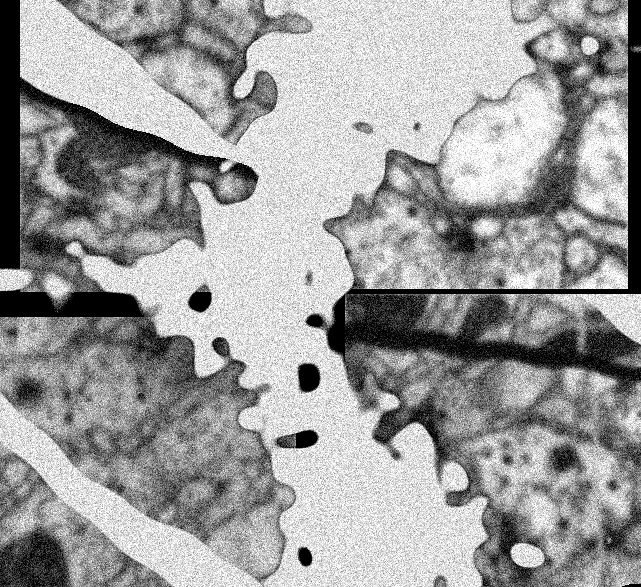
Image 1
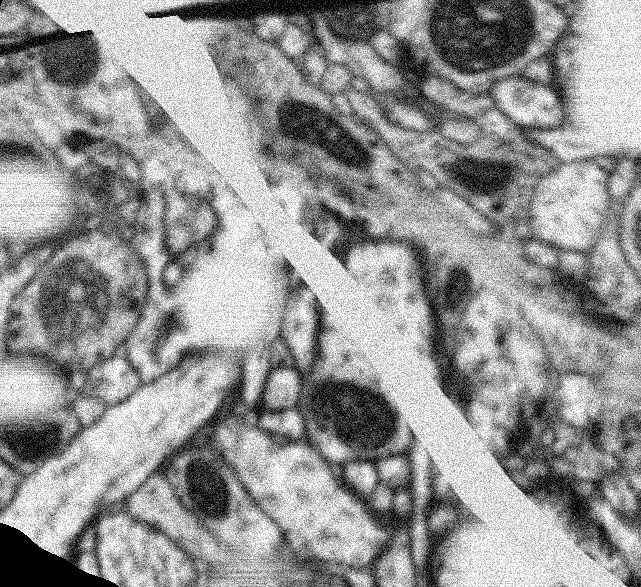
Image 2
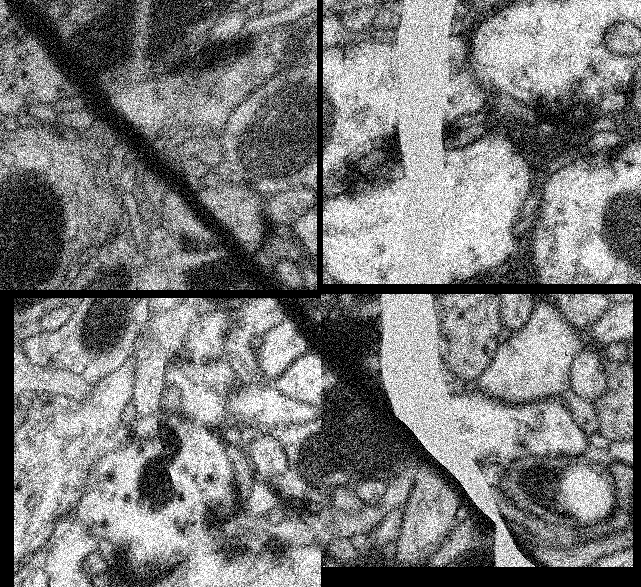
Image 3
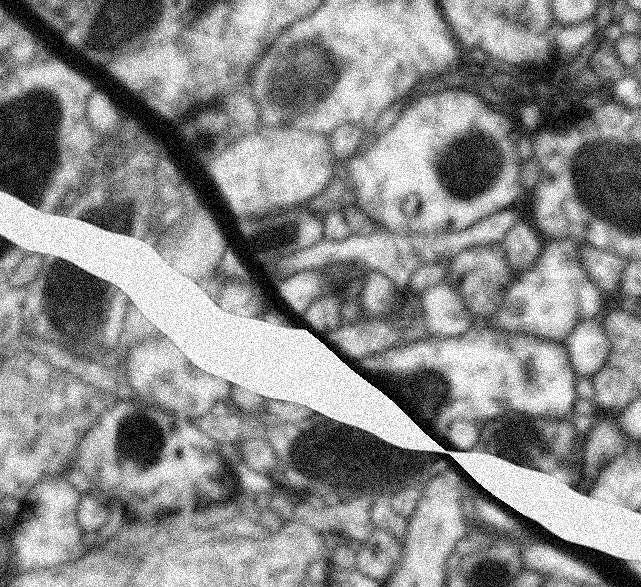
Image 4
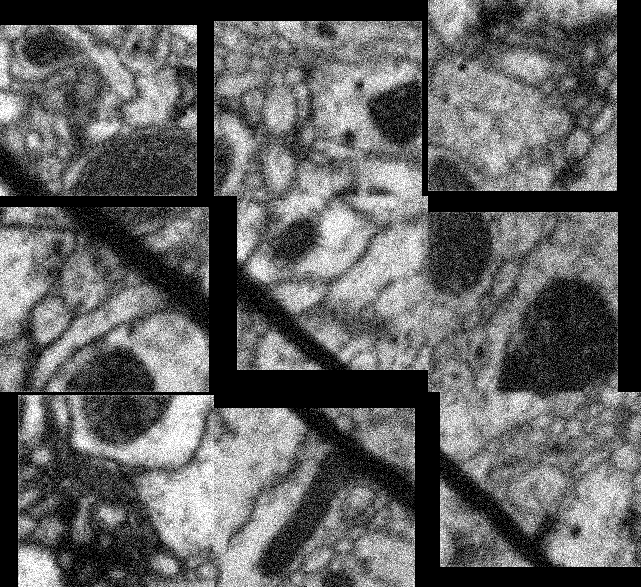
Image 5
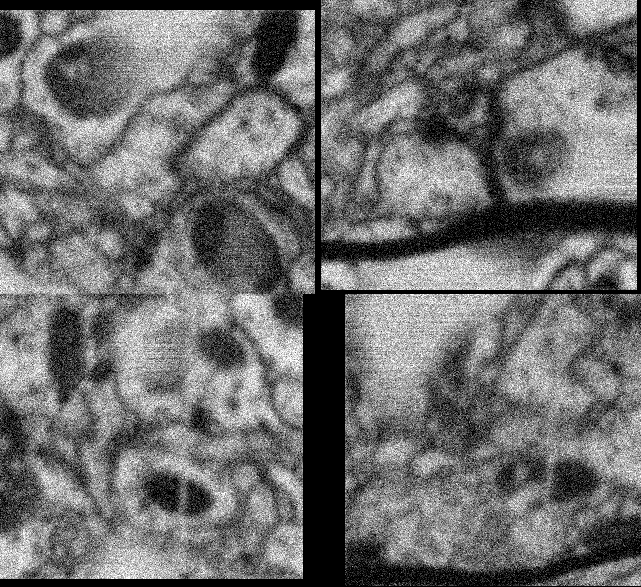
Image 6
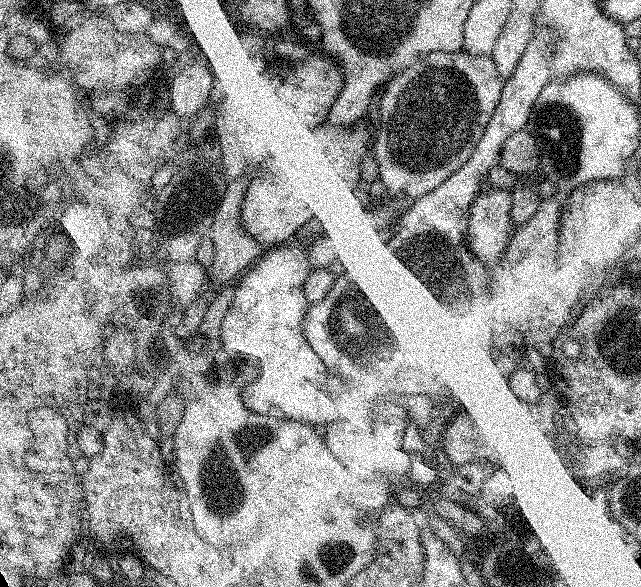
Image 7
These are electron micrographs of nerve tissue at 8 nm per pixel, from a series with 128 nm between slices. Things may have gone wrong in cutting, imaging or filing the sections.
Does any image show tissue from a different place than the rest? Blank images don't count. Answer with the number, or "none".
2

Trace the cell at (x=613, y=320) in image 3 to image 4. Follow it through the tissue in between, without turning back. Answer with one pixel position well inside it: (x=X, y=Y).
(x=640, y=278)

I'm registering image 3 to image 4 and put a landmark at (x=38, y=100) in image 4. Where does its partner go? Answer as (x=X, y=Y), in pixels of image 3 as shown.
(x=34, y=172)

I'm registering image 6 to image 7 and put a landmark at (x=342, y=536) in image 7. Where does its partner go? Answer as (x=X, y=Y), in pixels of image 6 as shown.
(x=217, y=488)

